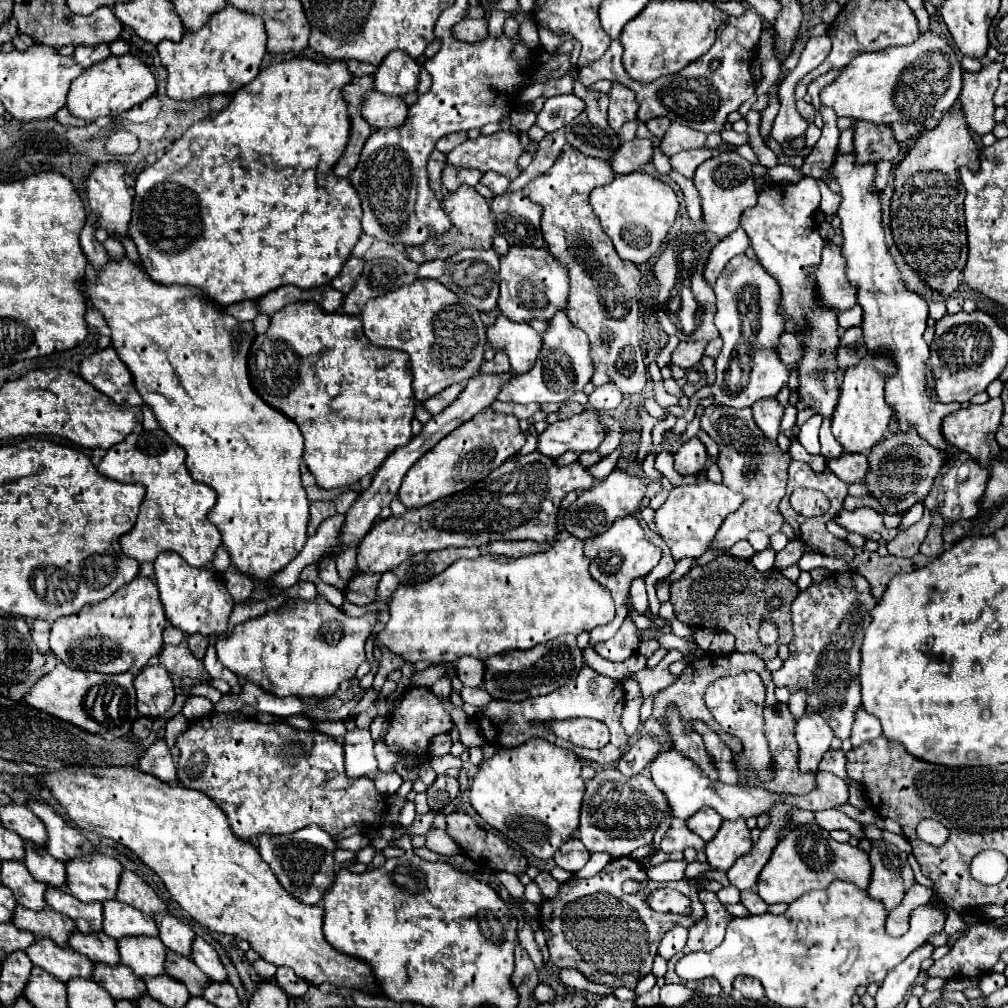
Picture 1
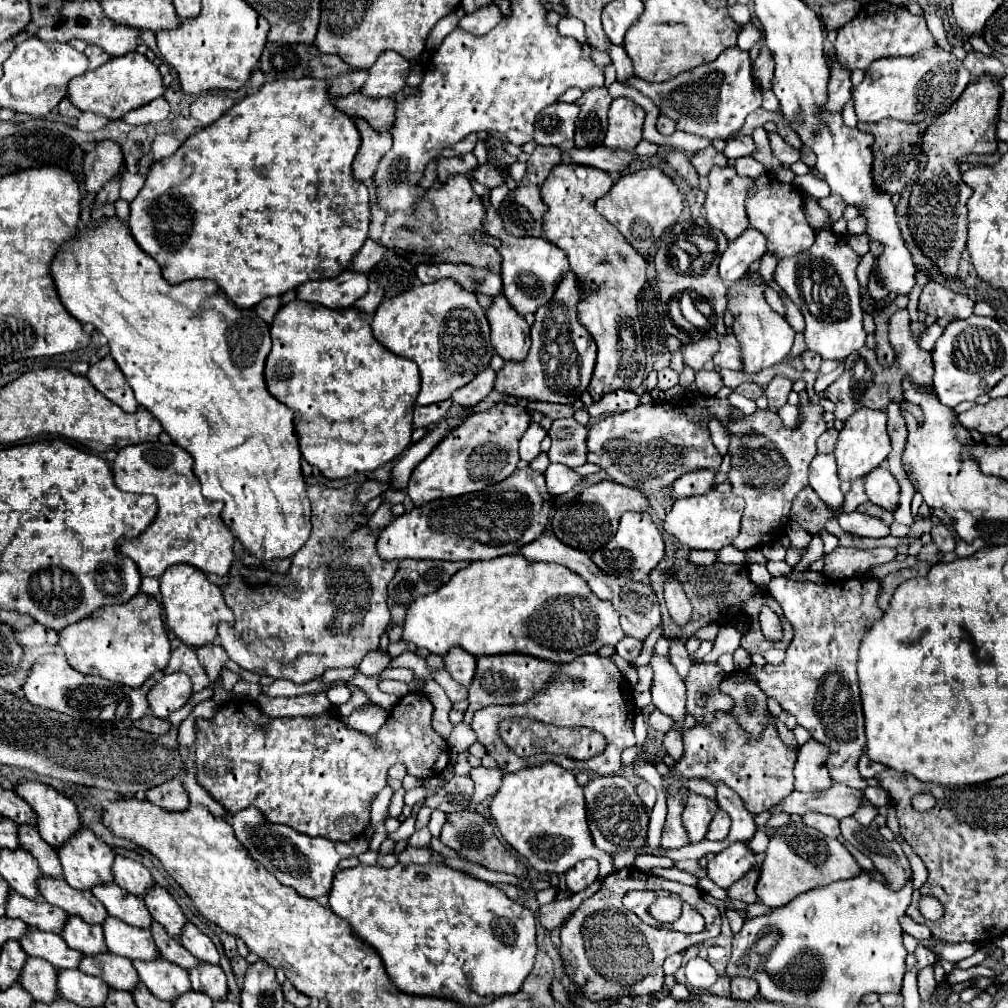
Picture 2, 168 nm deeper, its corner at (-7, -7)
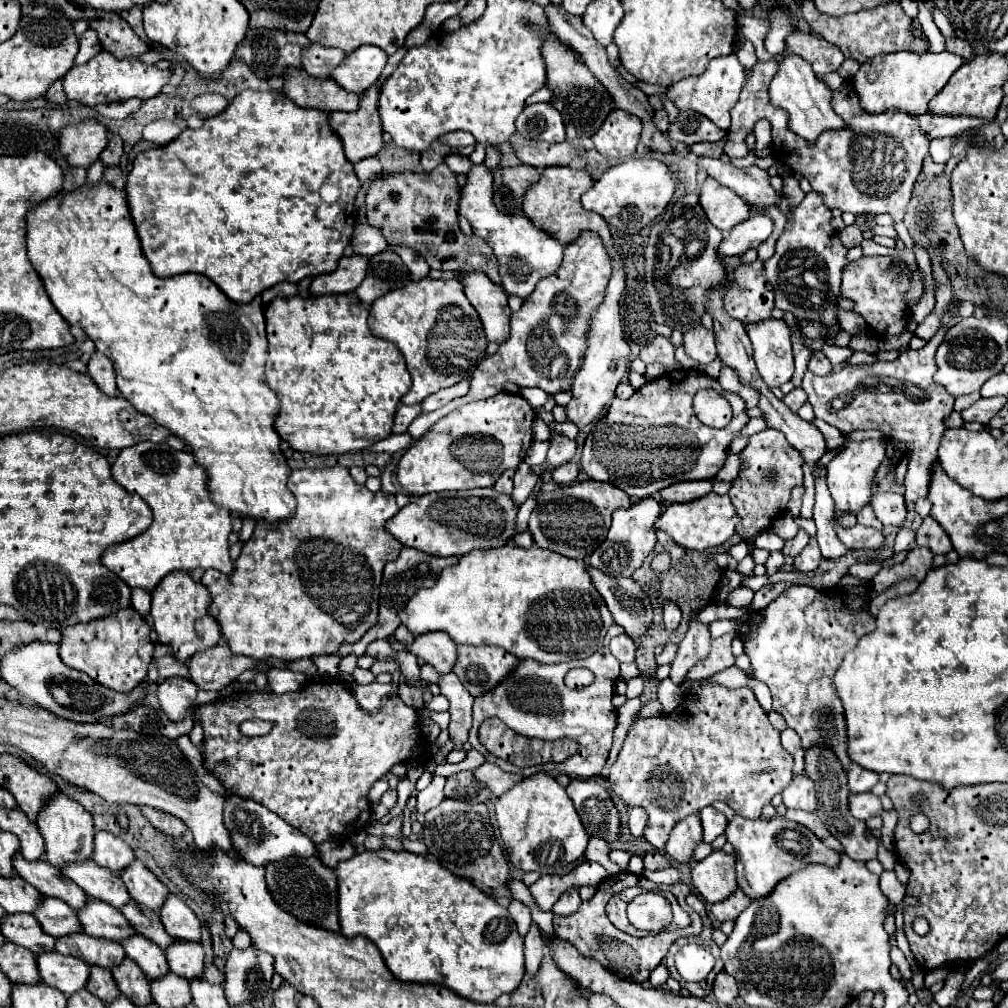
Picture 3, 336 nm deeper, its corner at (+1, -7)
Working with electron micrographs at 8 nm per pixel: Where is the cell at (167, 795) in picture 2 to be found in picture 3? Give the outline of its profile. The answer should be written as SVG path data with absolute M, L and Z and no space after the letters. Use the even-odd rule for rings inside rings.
M140 807L140 809L142 809L142 813L144 813L144 817L146 817L158 831L162 831L164 835L174 837L174 839L178 839L178 837L184 835L186 827L184 827L184 823L182 823L178 817L172 817L172 815L168 815L168 813L162 813L162 811L152 809L152 807Z

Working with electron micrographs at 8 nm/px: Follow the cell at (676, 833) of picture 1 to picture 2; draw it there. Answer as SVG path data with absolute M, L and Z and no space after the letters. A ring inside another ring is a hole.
M716 711L712 723L708 725L696 725L692 729L686 729L682 735L684 753L676 765L672 765L672 777L662 777L662 787L666 791L666 823L662 827L662 839L660 845L664 849L678 849L682 845L688 845L688 835L682 825L682 811L688 797L688 787L682 783L686 779L704 779L712 785L718 785L720 781L728 787L732 787L744 801L746 809L752 815L760 815L762 811L772 809L772 805L778 805L788 793L794 791L794 765L796 765L796 751L788 747L774 725L774 721L766 721L760 737L752 737L748 731L740 727L736 717L724 711Z

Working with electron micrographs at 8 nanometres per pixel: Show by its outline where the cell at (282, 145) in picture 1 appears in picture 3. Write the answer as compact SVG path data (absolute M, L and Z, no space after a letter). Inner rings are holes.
M246 89L238 93L232 103L218 115L208 117L200 129L186 129L180 133L176 141L166 145L164 149L156 147L150 151L144 151L136 157L132 171L128 173L126 181L126 199L128 209L132 215L132 221L136 225L136 233L142 245L142 251L146 259L152 265L152 271L156 277L174 277L182 273L200 273L210 277L230 301L234 303L248 303L256 295L260 295L264 289L270 289L282 281L300 281L304 277L316 277L322 273L332 273L336 269L344 249L350 245L356 217L354 217L354 199L360 191L360 181L354 173L352 163L346 161L340 137L334 133L330 125L330 115L326 111L314 111L314 109L302 109L294 105L284 91L252 91ZM324 183L336 185L342 193L336 203L326 203L320 197L320 187Z

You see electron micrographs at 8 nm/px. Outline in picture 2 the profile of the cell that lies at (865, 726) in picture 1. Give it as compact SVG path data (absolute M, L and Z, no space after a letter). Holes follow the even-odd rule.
M862 755L860 761L858 761L858 769L860 769L860 775L862 775L864 779L872 779L872 777L880 775L886 767L880 765L880 763L872 763L872 761L868 759L868 755Z

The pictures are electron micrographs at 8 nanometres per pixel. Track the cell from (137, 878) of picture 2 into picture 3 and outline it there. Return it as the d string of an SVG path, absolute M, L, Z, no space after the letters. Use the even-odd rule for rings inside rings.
M98 831L94 837L94 845L96 845L96 853L92 855L92 859L100 867L110 869L112 873L120 873L134 861L132 849L120 837L112 833Z

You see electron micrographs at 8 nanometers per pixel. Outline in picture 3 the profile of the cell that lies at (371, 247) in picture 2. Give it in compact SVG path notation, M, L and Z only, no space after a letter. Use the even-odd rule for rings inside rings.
M366 219L358 221L358 225L354 229L354 235L352 235L354 255L374 257L374 255L382 253L386 247L388 247L388 243L384 241L384 237L380 235L378 229L372 229Z

